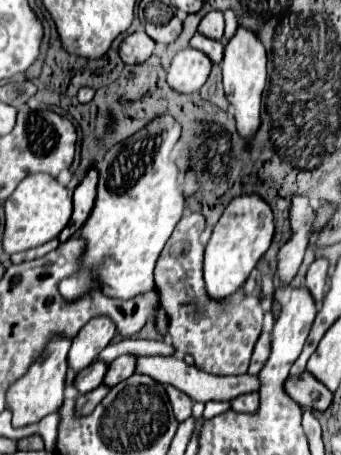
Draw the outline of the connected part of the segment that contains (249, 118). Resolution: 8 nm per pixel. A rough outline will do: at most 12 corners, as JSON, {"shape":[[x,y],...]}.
{"shape":[[238,26],[222,72],[238,132],[260,124],[268,58],[262,40]]}

